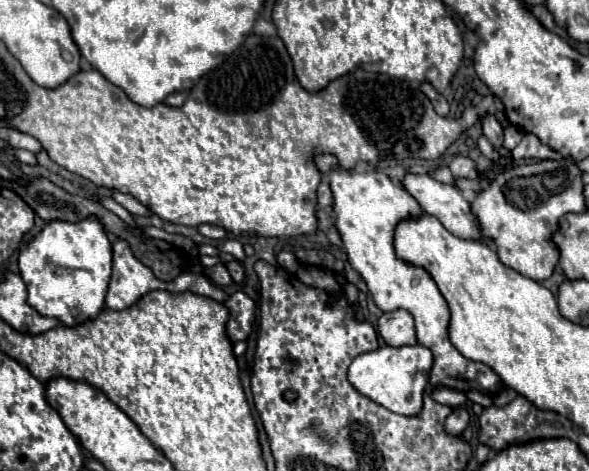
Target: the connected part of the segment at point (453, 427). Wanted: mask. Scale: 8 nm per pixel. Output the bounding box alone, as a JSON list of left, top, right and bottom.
[445,407,469,435]

